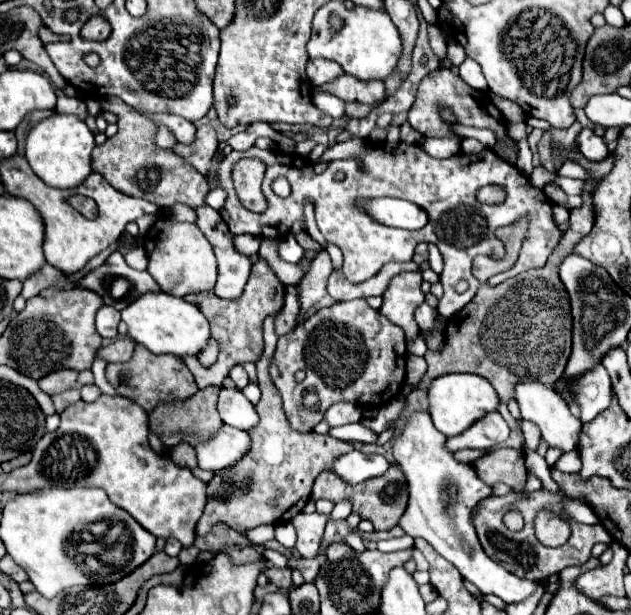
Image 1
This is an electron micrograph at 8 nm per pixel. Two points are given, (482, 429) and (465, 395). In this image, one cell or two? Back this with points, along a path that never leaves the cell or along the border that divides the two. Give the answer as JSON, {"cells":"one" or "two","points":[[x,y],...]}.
{"cells":"two","points":[[447,437],[455,437],[466,432],[477,420],[486,416],[489,412],[498,411]]}

